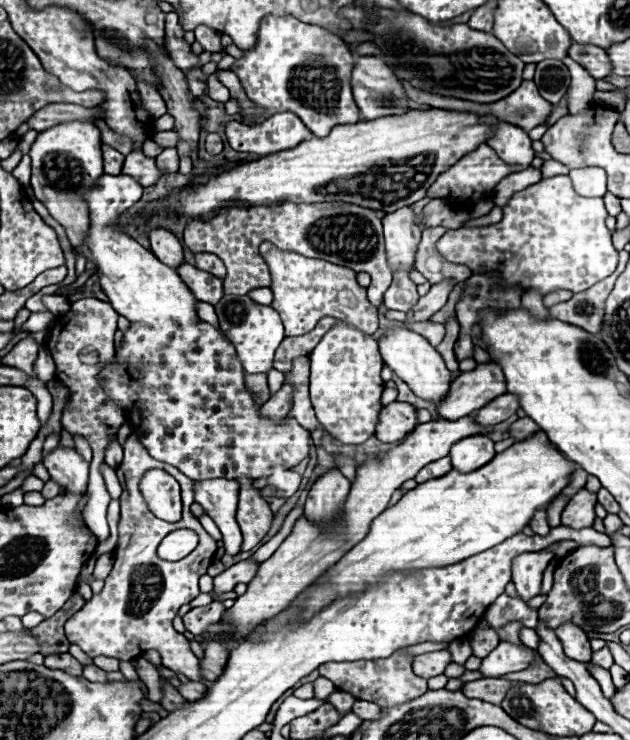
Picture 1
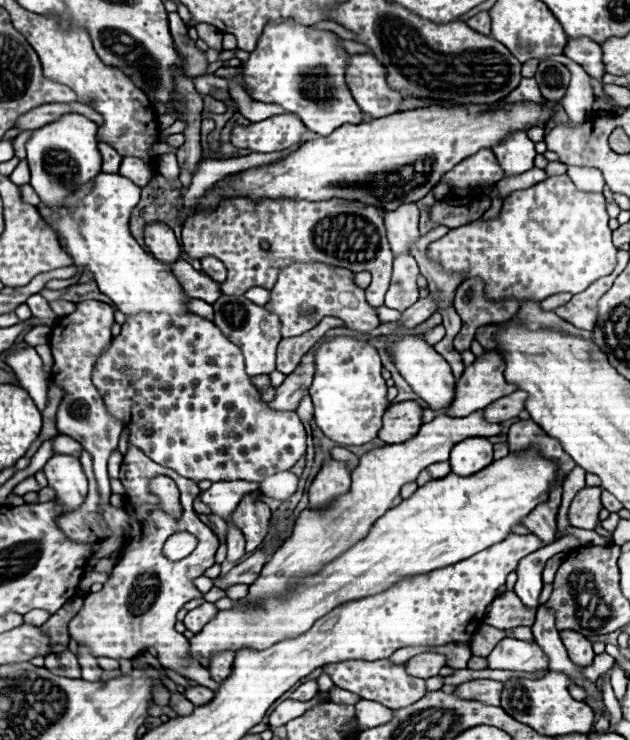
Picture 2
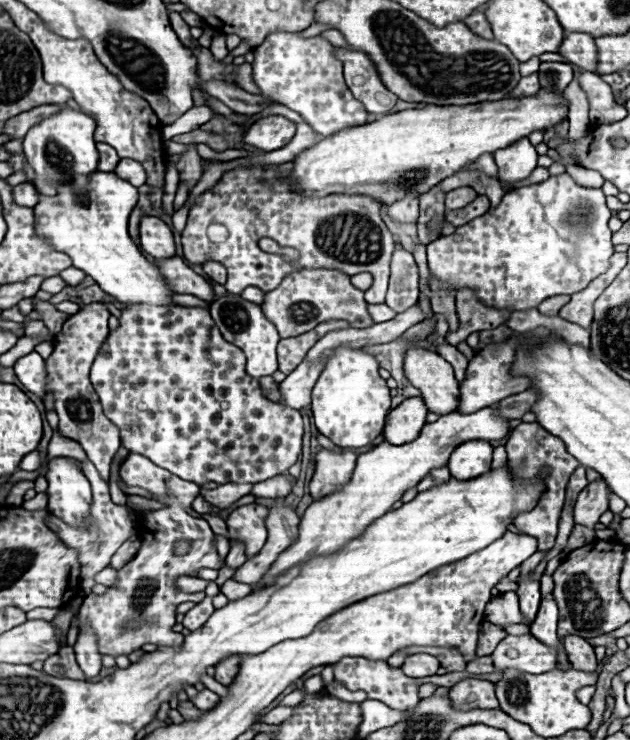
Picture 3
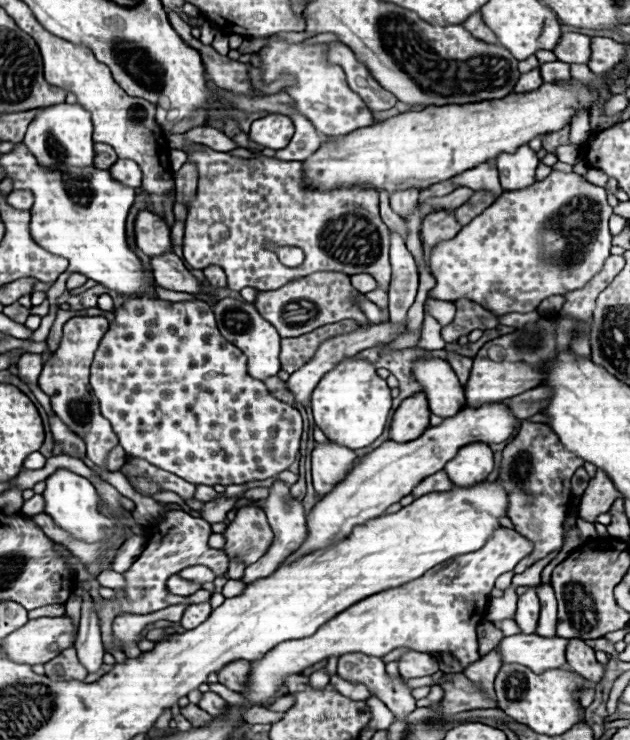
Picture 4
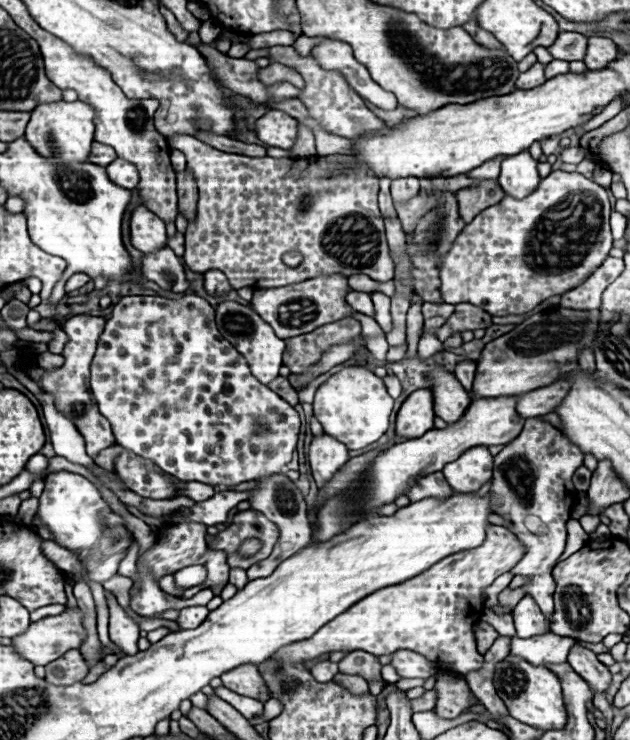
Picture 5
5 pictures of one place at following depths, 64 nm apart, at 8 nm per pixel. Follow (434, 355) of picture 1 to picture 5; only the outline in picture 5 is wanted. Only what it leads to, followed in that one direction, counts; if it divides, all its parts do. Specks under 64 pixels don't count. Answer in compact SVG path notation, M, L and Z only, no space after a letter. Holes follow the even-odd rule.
M434 368L426 376L434 380L430 390L434 394L434 412L436 412L436 416L446 420L448 424L454 424L454 420L460 418L460 414L466 412L472 398L460 386L460 382L454 378L454 374L446 372L444 368Z

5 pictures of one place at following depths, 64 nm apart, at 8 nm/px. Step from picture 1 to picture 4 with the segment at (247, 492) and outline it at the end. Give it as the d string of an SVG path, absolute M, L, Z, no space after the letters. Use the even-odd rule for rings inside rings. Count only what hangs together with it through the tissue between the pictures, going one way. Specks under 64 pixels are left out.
M246 506L236 510L232 524L224 530L224 552L230 558L242 560L246 566L260 560L272 544L272 528L266 514L258 506Z

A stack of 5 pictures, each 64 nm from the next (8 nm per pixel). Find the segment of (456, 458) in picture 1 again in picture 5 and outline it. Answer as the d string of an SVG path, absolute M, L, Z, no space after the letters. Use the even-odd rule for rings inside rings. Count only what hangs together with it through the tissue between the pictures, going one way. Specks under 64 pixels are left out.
M470 448L458 460L446 464L442 474L454 492L476 492L492 478L492 456L488 448Z

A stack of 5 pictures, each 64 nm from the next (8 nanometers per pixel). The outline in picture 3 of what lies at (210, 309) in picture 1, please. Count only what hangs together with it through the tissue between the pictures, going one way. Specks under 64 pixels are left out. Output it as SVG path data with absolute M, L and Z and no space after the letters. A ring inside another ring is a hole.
M174 293L172 300L175 304L182 306L208 308L208 304L204 300L188 294Z

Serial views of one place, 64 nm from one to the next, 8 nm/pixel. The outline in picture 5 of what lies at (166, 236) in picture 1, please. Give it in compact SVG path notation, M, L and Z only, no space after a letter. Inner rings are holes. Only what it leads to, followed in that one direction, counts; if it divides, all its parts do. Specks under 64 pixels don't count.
M138 206L130 218L130 238L132 246L140 252L156 252L166 246L164 222L148 208Z

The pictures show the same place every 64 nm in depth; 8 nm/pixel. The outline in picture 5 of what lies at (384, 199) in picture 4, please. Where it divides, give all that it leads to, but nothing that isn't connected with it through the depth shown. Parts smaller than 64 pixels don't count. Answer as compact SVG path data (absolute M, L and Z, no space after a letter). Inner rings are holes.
M380 178L380 194L378 194L378 200L380 200L380 212L382 216L396 216L396 210L392 206L392 198L390 198L390 180L388 178Z

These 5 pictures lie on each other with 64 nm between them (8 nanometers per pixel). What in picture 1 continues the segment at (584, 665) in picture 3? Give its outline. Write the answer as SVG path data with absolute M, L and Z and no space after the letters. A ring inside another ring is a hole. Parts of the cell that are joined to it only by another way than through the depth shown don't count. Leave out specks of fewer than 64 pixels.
M564 624L564 626L556 628L556 636L562 642L568 658L578 660L578 662L590 662L590 658L592 658L590 640L580 628L576 628L574 624Z

